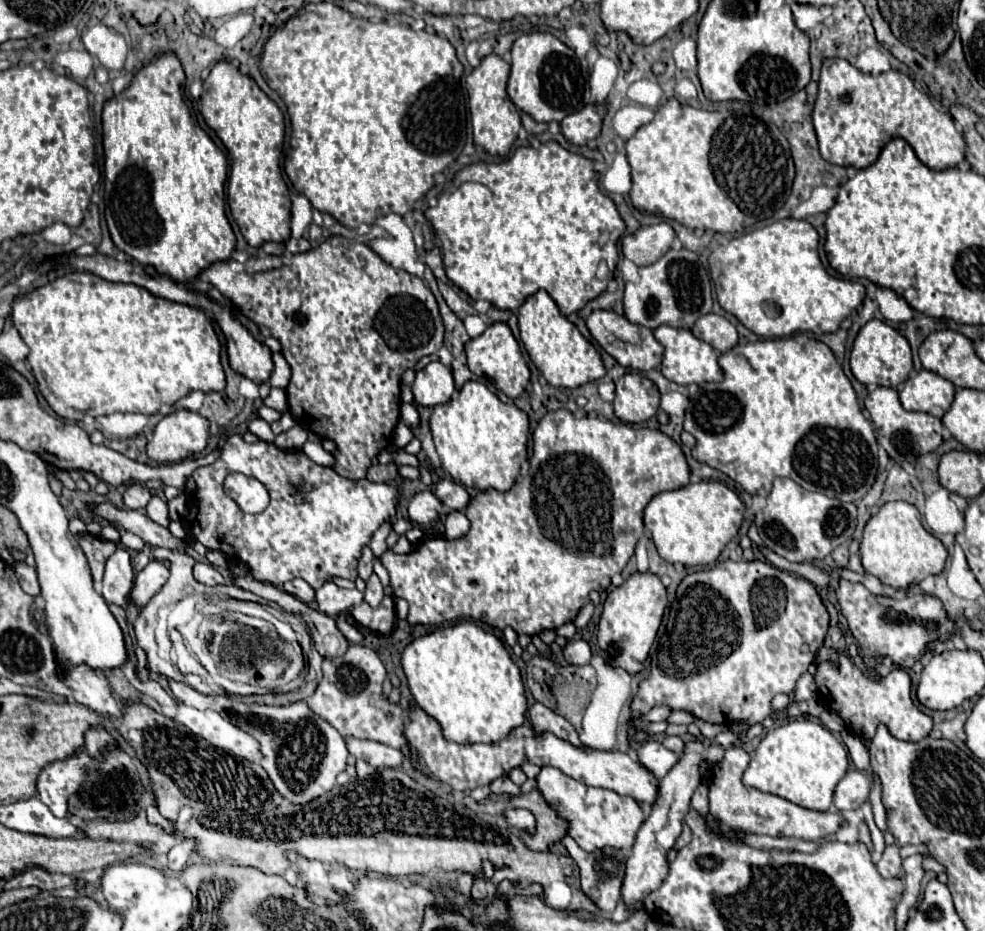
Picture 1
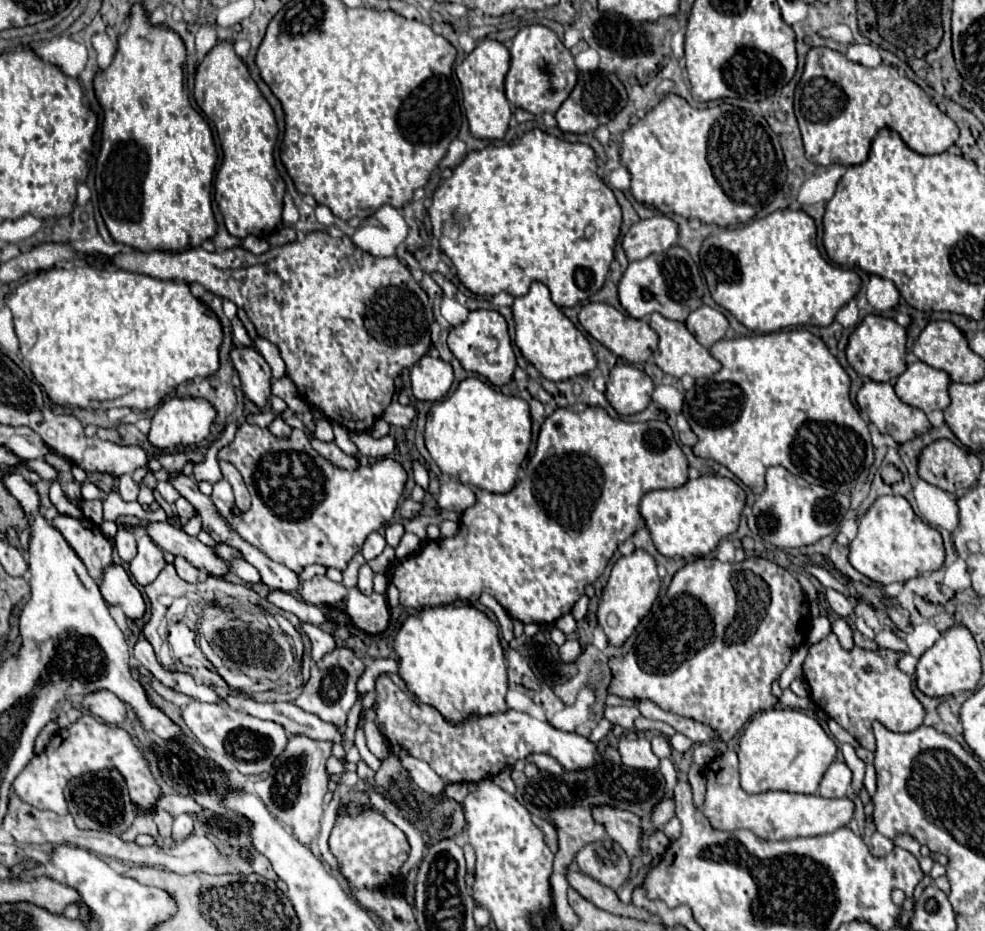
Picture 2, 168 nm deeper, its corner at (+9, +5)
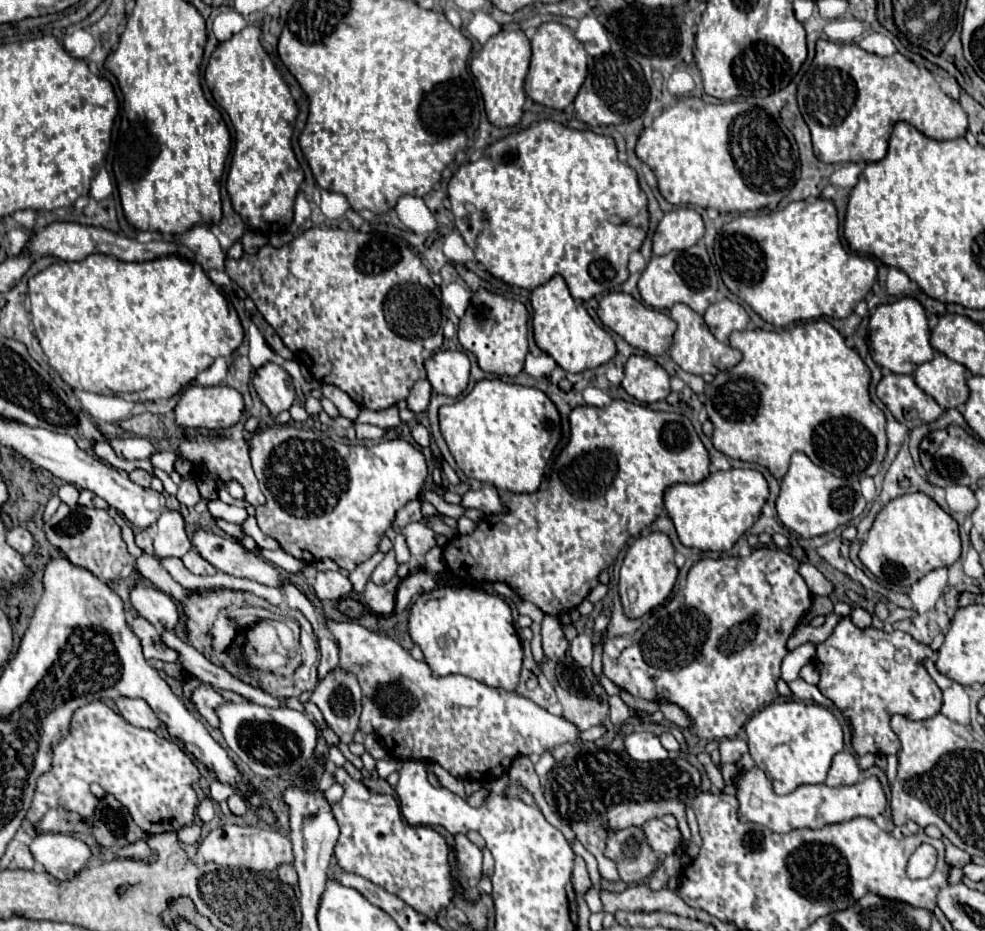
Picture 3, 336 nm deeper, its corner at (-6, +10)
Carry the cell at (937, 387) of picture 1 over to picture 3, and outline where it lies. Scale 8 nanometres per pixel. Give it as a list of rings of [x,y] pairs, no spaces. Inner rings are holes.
[[[936,353],[932,361],[922,363],[914,373],[914,381],[926,395],[932,395],[942,409],[958,409],[968,399],[964,365],[942,353]]]

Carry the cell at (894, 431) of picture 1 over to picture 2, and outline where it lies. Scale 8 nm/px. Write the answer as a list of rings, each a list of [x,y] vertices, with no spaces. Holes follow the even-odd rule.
[[[867,380],[867,382],[861,386],[861,390],[857,392],[857,404],[859,404],[861,414],[863,414],[869,422],[873,422],[873,424],[879,428],[879,432],[893,436],[893,440],[895,440],[897,444],[903,444],[903,442],[907,442],[907,440],[913,440],[915,436],[921,436],[921,434],[925,434],[925,432],[929,430],[929,420],[927,420],[925,412],[919,410],[919,408],[913,408],[913,406],[909,406],[909,404],[905,404],[905,402],[901,402],[889,382],[881,384],[881,382]]]

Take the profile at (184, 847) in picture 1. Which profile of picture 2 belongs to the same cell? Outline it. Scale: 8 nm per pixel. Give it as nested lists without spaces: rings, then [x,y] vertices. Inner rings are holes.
[[[181,814],[173,822],[173,840],[183,840],[193,832],[193,818],[189,814]]]

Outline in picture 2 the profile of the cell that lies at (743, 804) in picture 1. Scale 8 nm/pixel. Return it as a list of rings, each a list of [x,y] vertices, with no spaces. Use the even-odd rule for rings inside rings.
[[[733,750],[723,752],[709,764],[707,770],[707,798],[703,804],[705,816],[709,816],[717,830],[747,828],[763,840],[785,840],[797,836],[821,836],[829,834],[853,820],[855,804],[851,798],[823,798],[819,794],[791,794],[791,792],[765,792],[747,794],[739,786],[737,754]]]

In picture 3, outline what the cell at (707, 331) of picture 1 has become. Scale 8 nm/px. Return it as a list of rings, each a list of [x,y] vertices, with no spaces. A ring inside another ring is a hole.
[[[722,299],[722,301],[714,303],[712,307],[708,307],[708,311],[704,313],[704,321],[718,341],[728,343],[728,337],[732,331],[746,329],[748,313],[740,303]]]

